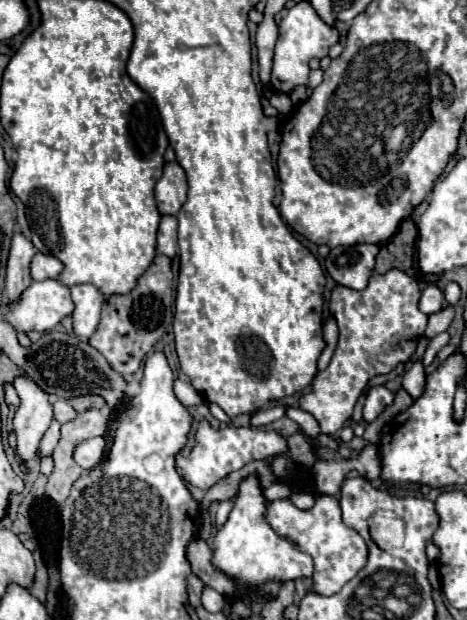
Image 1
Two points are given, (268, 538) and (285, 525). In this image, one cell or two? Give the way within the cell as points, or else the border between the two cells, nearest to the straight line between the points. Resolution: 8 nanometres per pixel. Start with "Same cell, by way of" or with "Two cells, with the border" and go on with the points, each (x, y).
Two cells, with the border (271, 501), (268, 505), (267, 520), (272, 529), (275, 529), (276, 533), (279, 533), (282, 537), (295, 542), (300, 549), (303, 549), (311, 556)

